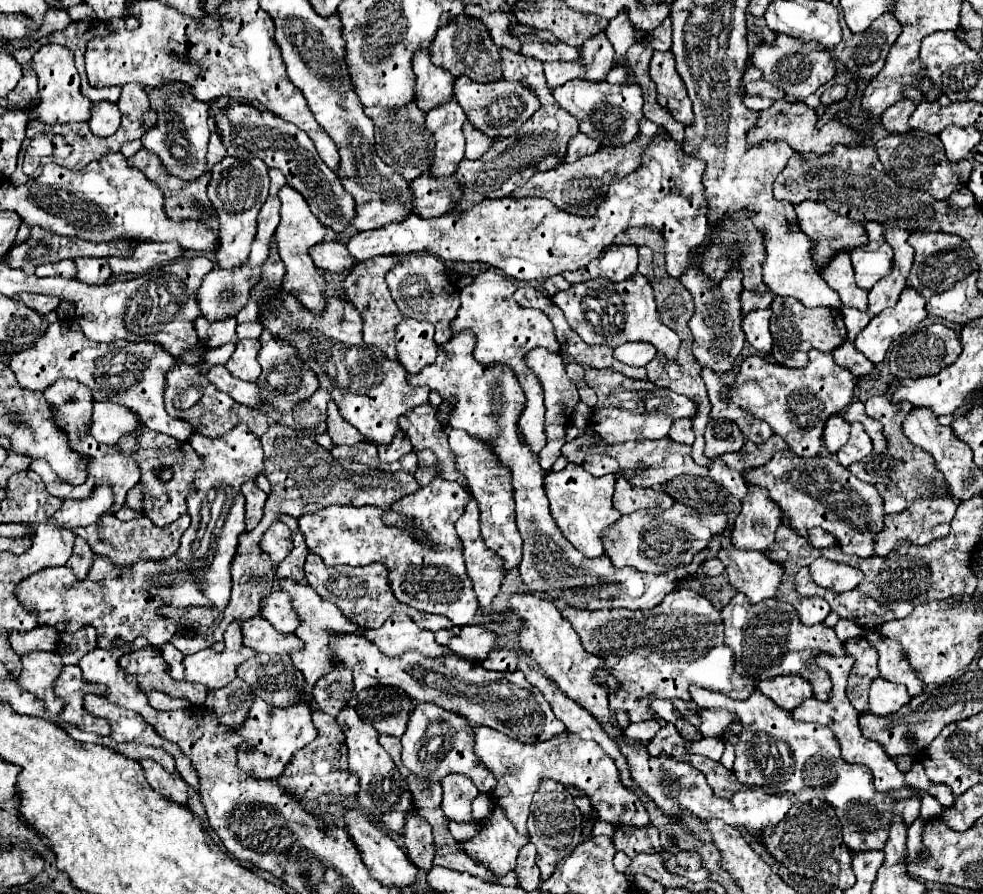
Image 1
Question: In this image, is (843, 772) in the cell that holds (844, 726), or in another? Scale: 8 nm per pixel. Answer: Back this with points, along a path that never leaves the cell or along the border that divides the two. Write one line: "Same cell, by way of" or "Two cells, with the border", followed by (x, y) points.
Two cells, with the border (791, 712), (796, 722), (816, 723), (831, 729), (837, 738), (841, 757), (849, 763), (861, 765)

